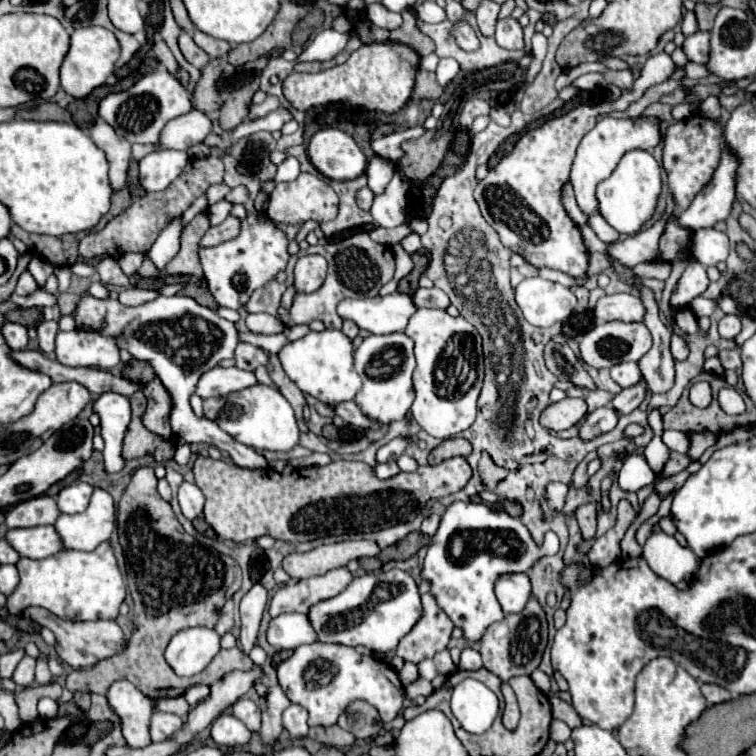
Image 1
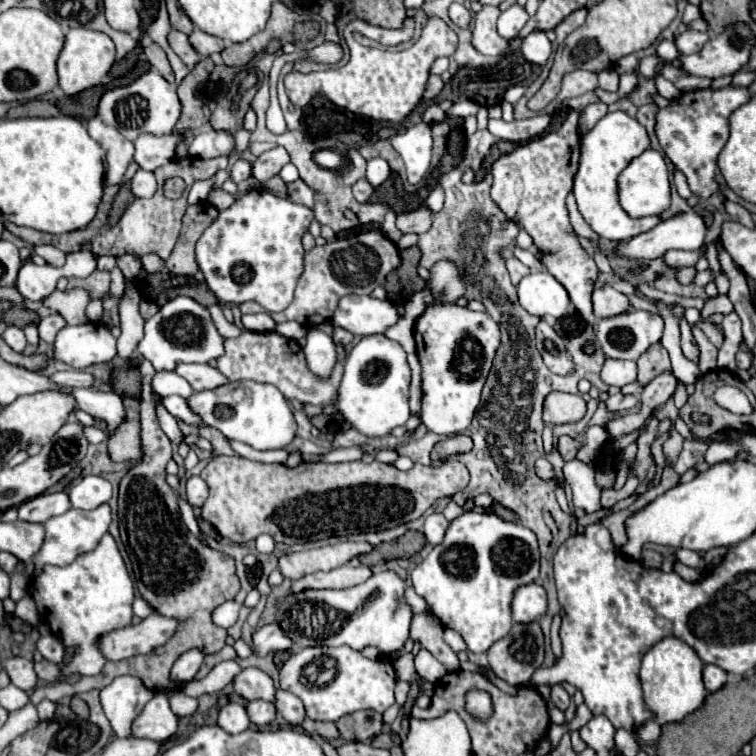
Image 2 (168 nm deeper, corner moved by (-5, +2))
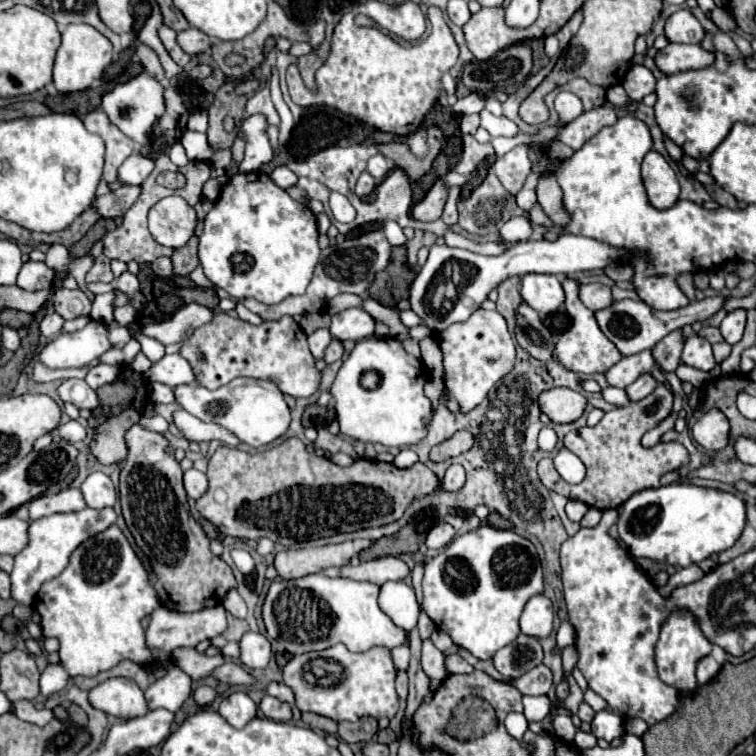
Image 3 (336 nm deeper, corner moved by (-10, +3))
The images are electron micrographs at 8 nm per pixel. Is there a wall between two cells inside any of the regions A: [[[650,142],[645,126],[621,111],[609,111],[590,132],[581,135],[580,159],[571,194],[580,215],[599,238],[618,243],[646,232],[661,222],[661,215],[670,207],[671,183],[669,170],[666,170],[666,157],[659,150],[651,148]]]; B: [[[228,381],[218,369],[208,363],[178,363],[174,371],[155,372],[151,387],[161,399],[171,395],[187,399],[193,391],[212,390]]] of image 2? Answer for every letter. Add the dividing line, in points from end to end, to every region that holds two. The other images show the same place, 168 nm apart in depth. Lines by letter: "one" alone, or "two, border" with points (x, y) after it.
A: two, border (650, 147), (634, 157), (619, 174), (618, 202), (633, 217), (660, 216)
B: two, border (172, 371), (183, 377), (192, 391)

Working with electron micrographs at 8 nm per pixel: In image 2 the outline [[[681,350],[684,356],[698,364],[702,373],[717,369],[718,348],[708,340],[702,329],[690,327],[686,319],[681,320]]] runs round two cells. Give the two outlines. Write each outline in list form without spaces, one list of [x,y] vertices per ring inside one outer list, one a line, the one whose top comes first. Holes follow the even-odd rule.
[[[686,319],[681,320],[681,350],[684,356],[696,364],[699,362],[700,349],[694,339],[693,332]]]
[[[693,325],[691,330],[700,349],[700,357],[697,364],[700,367],[701,372],[705,373],[710,372],[710,370],[717,369],[718,348],[716,348],[716,346],[708,340],[708,337],[705,335],[704,331],[699,329],[696,325]]]

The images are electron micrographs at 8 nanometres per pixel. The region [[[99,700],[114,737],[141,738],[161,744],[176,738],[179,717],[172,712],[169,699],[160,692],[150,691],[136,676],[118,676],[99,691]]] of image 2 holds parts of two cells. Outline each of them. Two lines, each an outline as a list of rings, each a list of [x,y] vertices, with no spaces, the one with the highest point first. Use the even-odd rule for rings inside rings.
[[[129,675],[118,676],[99,691],[100,705],[113,728],[114,737],[131,737],[131,727],[136,716],[155,693],[144,686],[138,677]]]
[[[156,692],[142,712],[136,716],[131,727],[131,738],[152,740],[162,744],[176,738],[178,719],[171,710],[169,699]]]

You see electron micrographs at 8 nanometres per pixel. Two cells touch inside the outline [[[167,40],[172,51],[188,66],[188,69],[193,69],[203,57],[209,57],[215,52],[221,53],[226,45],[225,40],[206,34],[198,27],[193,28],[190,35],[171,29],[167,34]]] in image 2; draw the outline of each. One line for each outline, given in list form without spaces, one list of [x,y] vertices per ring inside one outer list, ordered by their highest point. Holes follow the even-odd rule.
[[[198,27],[193,28],[190,35],[188,35],[188,43],[190,46],[198,52],[201,57],[209,57],[215,52],[221,53],[222,49],[225,48],[226,42],[217,36],[206,34],[202,32]]]
[[[171,29],[171,32],[167,34],[167,40],[172,51],[188,66],[188,69],[193,69],[198,61],[202,59],[201,55],[198,55],[198,52],[190,46],[188,35],[184,32]]]

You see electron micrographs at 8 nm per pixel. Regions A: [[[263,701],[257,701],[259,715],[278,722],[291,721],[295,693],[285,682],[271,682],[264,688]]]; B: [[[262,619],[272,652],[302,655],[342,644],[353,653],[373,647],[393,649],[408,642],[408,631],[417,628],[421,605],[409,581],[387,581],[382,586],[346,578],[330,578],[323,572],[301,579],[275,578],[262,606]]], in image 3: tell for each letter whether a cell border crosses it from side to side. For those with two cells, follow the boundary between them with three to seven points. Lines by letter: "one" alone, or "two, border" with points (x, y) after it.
A: two, border (264, 693), (275, 696), (292, 707)
B: two, border (380, 586), (377, 600), (378, 605), (398, 626), (407, 632)

